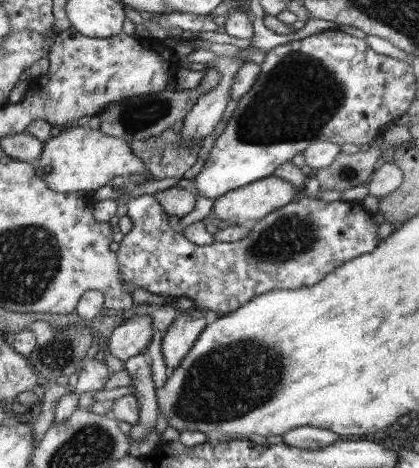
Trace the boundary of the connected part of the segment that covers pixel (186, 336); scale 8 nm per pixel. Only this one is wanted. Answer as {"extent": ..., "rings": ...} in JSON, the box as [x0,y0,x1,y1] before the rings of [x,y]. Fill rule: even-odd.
{"extent":[161,307,208,373],"rings":[[[196,307],[178,314],[161,340],[161,351],[168,373],[189,354],[208,322],[205,311]]]}

